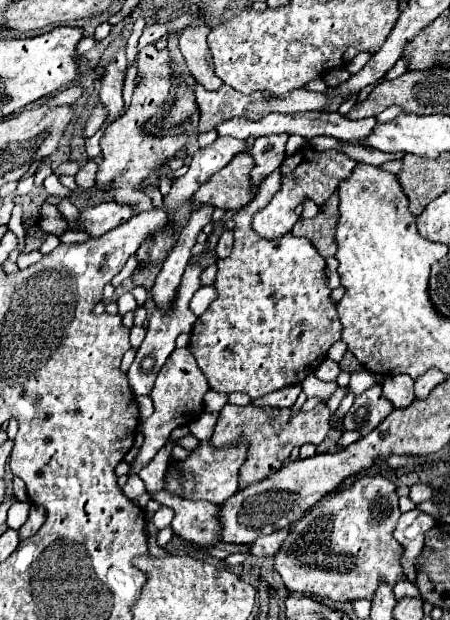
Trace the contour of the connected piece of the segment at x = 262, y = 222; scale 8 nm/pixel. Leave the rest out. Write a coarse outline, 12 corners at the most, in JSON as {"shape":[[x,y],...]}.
{"shape":[[339,149],[285,157],[281,187],[253,227],[277,239],[305,199],[323,205],[357,161]]}

